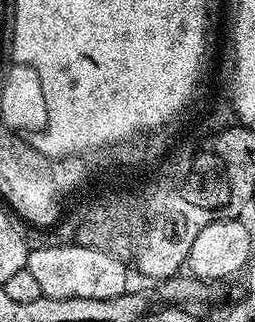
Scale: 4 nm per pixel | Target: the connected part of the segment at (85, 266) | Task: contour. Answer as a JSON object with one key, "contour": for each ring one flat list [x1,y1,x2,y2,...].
{"contour":[[41,244,37,250,30,249,25,269,35,276,42,295,55,300,111,300,130,289,129,274,122,259,97,251,95,248,77,246,49,247]]}

